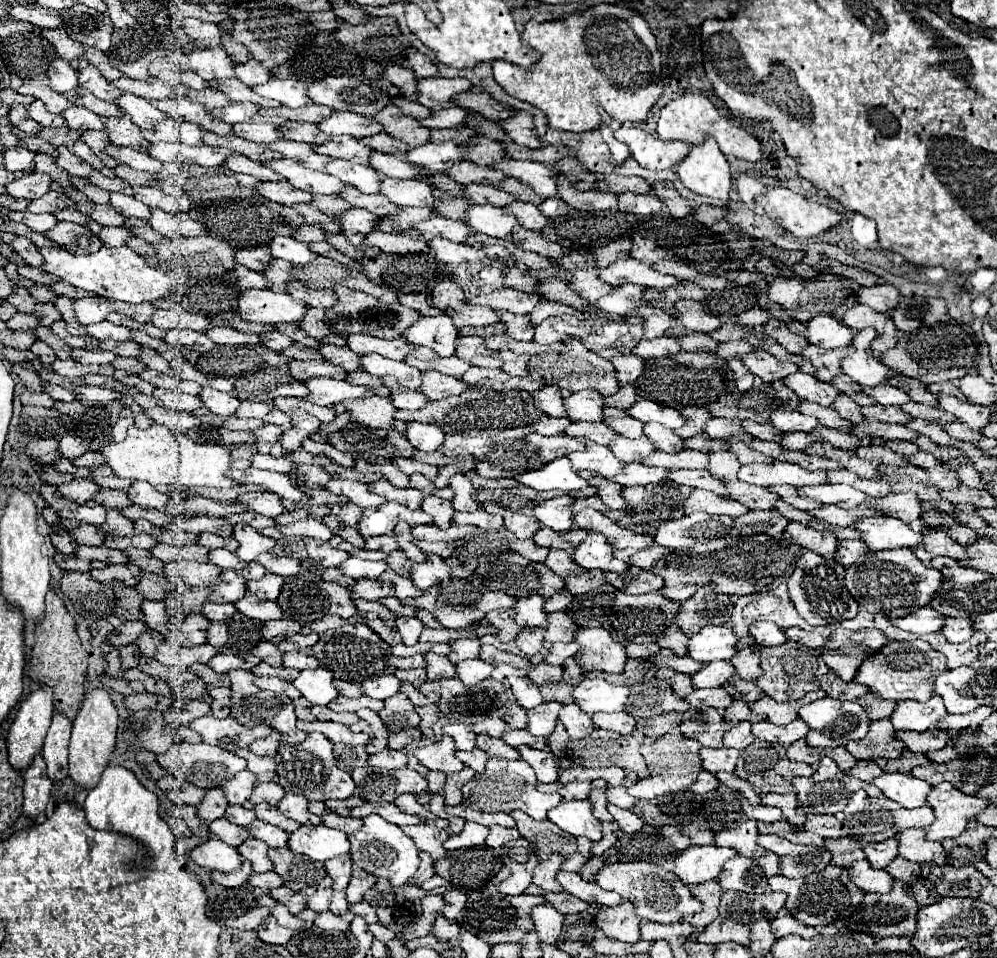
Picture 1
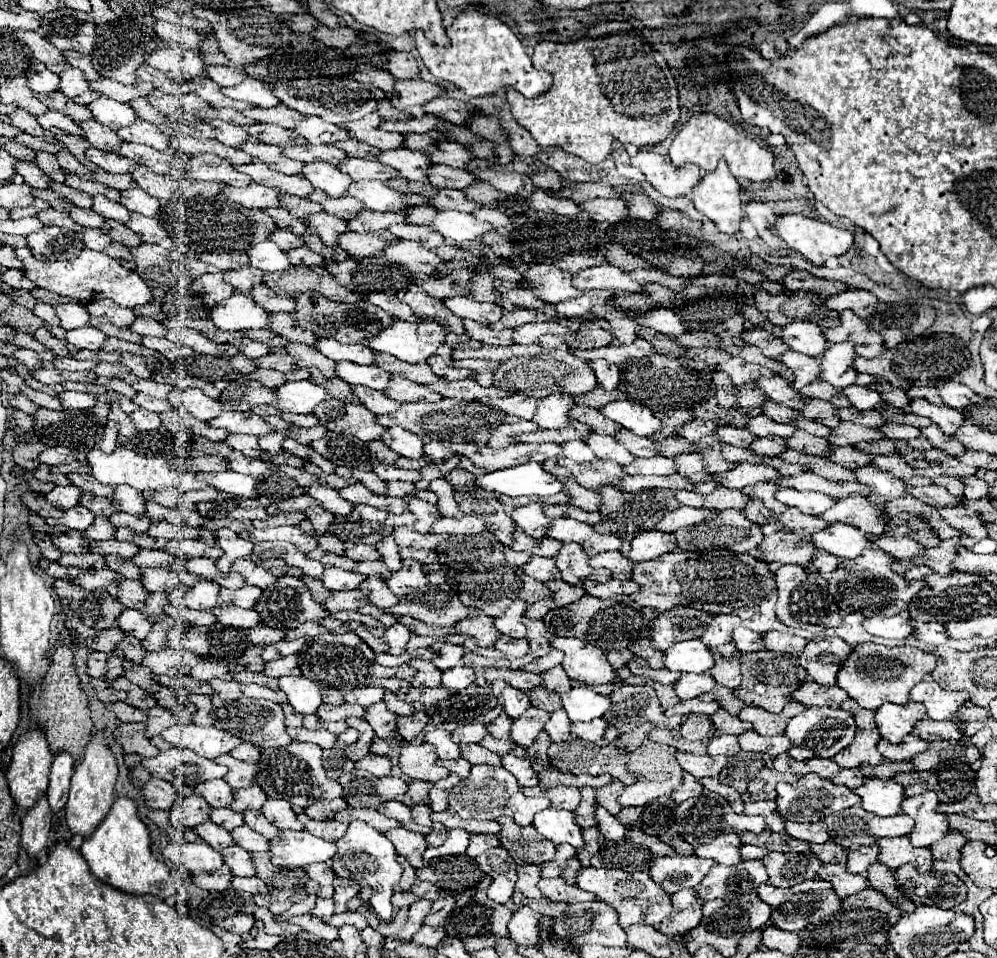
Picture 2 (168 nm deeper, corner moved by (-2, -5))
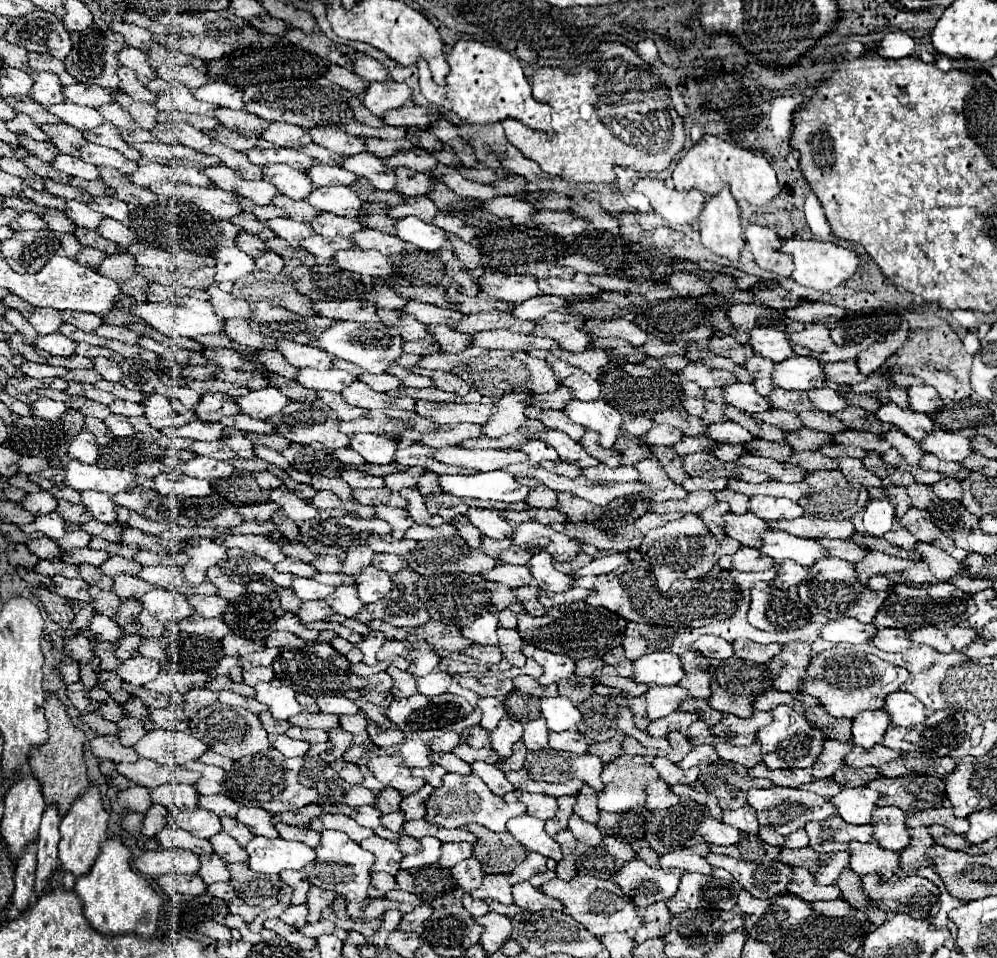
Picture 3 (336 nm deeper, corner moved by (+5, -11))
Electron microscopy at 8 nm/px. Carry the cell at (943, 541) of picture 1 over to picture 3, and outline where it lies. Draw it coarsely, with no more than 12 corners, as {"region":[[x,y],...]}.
{"region":[[820,540],[830,556],[860,562],[870,550],[852,540]]}

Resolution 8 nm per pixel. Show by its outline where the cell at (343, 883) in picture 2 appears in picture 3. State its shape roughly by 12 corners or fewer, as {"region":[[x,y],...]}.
{"region":[[312,886],[308,892],[306,916],[310,924],[318,922],[322,910],[332,906],[334,892]]}

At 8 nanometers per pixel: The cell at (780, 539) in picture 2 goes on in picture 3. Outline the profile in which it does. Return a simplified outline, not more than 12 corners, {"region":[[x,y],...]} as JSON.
{"region":[[756,548],[722,556],[718,566],[740,572],[778,570],[780,564]]}

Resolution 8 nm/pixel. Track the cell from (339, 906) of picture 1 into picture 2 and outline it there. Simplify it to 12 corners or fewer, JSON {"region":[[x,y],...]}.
{"region":[[319,898],[311,914],[323,922],[333,916],[333,902]]}

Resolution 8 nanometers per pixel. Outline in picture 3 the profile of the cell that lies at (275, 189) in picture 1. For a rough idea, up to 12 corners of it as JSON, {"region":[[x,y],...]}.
{"region":[[196,188],[192,202],[218,220],[242,212],[240,196]]}

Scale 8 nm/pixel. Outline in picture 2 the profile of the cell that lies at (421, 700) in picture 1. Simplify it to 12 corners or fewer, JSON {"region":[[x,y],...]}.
{"region":[[385,692],[387,708],[397,716],[415,712],[411,704],[399,700],[393,692]]}

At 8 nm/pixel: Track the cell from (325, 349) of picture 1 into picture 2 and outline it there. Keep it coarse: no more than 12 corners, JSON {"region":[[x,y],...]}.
{"region":[[285,342],[285,352],[301,368],[319,368],[335,378],[335,364],[307,344]]}

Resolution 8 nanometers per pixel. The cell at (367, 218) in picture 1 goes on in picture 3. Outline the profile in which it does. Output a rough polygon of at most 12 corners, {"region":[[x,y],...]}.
{"region":[[274,218],[266,224],[276,236],[300,248],[314,234],[310,224],[292,218]]}

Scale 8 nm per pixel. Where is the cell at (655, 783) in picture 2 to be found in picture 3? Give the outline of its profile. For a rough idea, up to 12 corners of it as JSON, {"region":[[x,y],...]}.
{"region":[[618,756],[602,772],[598,808],[644,804],[658,772],[646,756]]}

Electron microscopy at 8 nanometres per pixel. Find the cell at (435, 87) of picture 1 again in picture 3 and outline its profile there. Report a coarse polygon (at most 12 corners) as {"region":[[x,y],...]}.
{"region":[[386,80],[372,82],[364,106],[382,116],[412,100],[412,88]]}

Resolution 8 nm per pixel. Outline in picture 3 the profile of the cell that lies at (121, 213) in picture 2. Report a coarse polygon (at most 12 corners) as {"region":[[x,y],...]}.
{"region":[[68,200],[64,214],[96,230],[104,216],[88,204]]}

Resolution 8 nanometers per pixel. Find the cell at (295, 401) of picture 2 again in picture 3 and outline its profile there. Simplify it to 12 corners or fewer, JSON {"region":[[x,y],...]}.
{"region":[[276,386],[238,398],[244,414],[266,420],[288,406]]}

